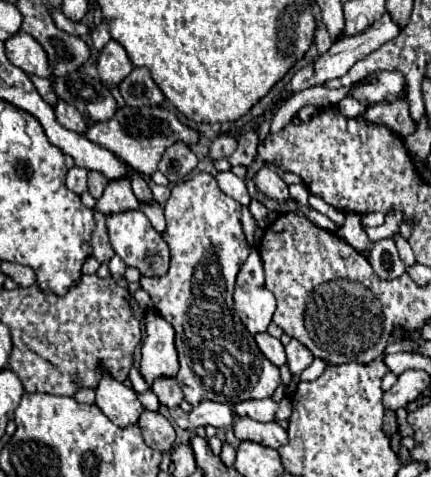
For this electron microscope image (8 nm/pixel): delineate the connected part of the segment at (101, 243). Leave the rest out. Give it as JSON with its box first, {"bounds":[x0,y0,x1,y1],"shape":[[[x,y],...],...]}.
{"bounds":[90,209,114,263],"shape":[[[94,209],[96,229],[94,229],[94,233],[92,233],[90,245],[92,245],[92,257],[94,257],[98,263],[108,263],[108,261],[114,257],[114,251],[112,251],[110,241],[108,241],[108,233],[106,233],[104,219],[106,219],[106,217],[104,217],[100,211]]]}

